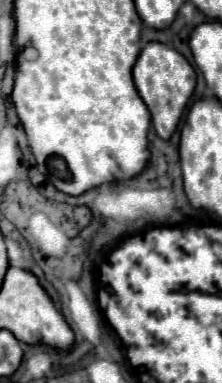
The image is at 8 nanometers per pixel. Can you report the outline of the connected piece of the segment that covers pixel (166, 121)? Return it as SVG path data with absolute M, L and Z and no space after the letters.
M150 42L138 56L134 64L134 84L146 102L150 114L152 114L152 126L160 138L170 138L184 114L186 104L190 102L194 88L196 88L196 72L188 64L188 60L176 52L174 48L160 44L160 42Z

